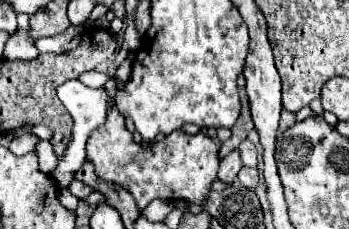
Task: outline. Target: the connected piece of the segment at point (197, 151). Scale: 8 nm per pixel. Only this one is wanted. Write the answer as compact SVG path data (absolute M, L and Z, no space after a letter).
M111 105L107 111L107 121L97 127L87 139L87 159L95 167L95 175L103 181L119 183L125 191L129 191L143 211L153 199L185 199L189 203L199 203L209 195L211 183L217 179L219 157L217 143L211 141L201 131L197 135L187 135L177 129L161 141L151 143L149 147L141 147L133 141L131 131L125 127L125 117L121 111Z

